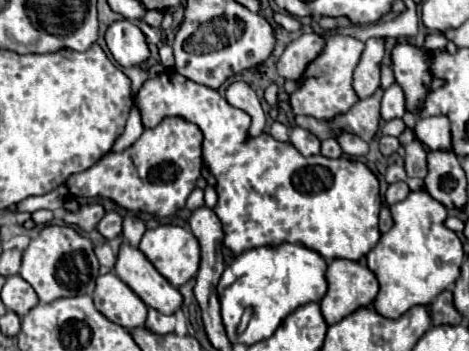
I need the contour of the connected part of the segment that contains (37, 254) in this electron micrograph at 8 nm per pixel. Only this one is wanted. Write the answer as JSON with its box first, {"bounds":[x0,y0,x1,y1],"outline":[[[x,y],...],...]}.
{"bounds":[20,225,98,303],"outline":[[[46,225],[22,253],[20,277],[32,285],[40,303],[50,303],[60,297],[92,295],[98,277],[98,259],[90,239],[78,235],[72,227]]]}

